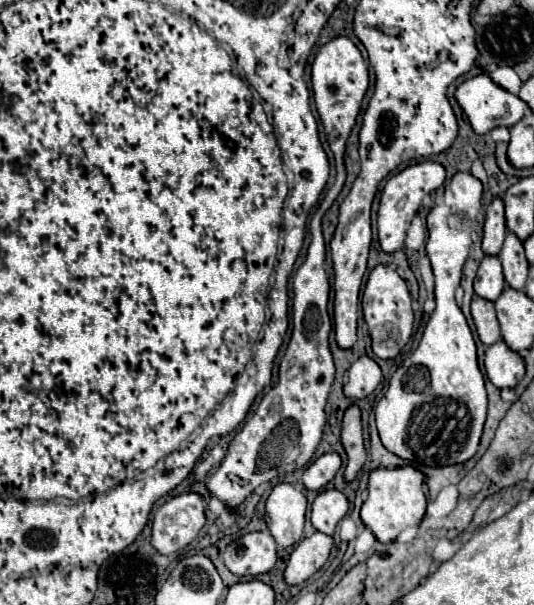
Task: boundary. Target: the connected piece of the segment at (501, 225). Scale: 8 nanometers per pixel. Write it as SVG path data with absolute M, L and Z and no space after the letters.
M493 198L493 202L487 208L485 214L485 226L483 226L483 252L485 254L499 254L507 226L505 226L505 210L503 210L503 200Z

